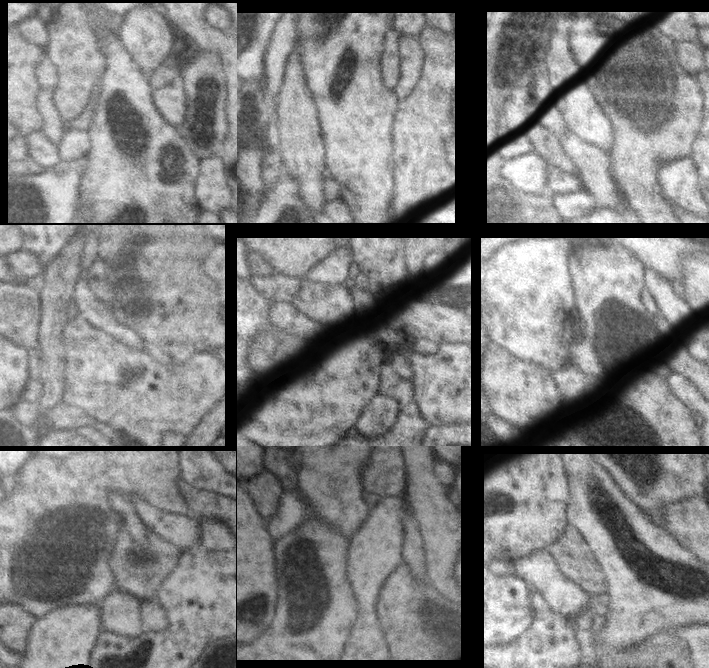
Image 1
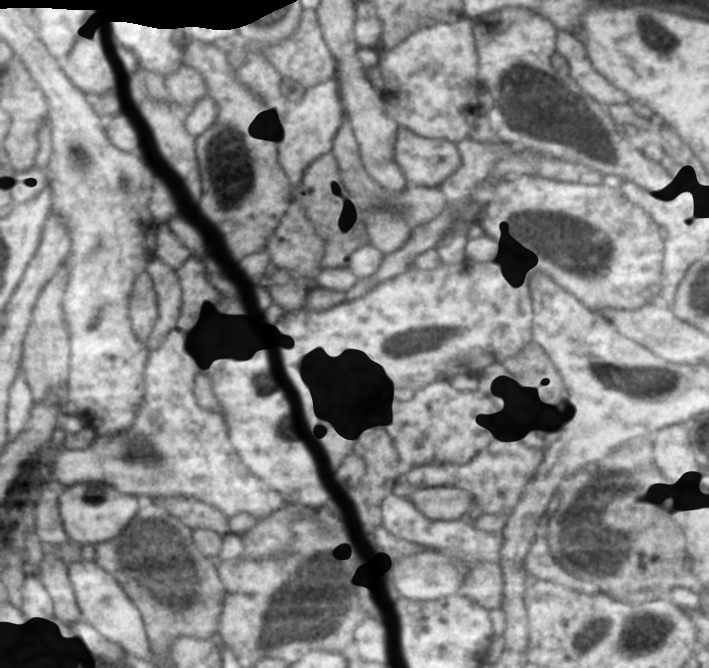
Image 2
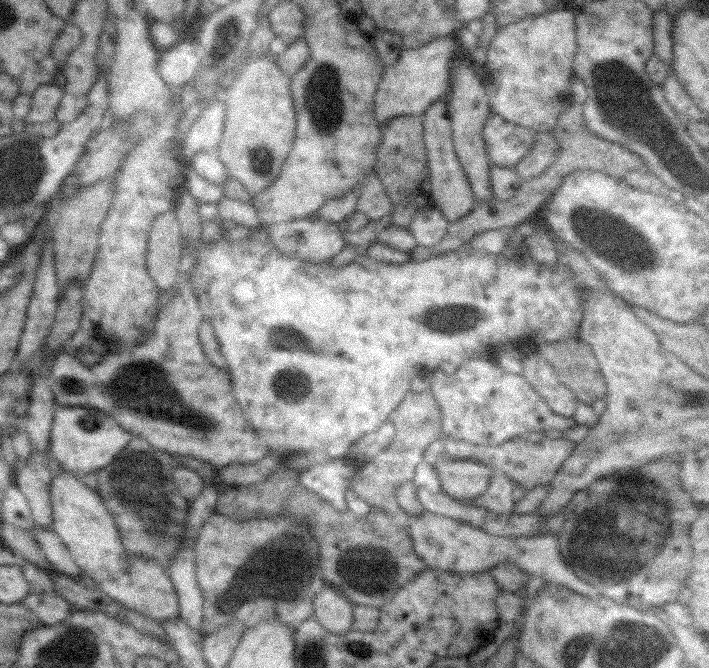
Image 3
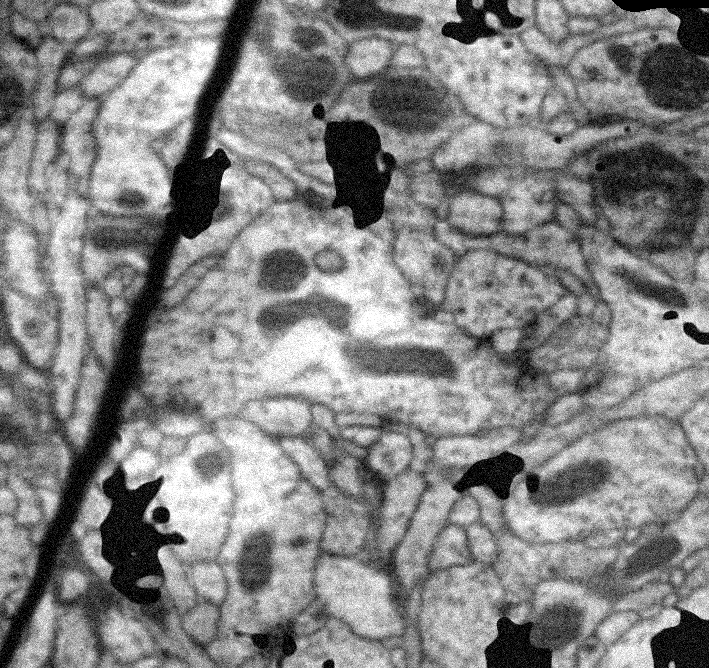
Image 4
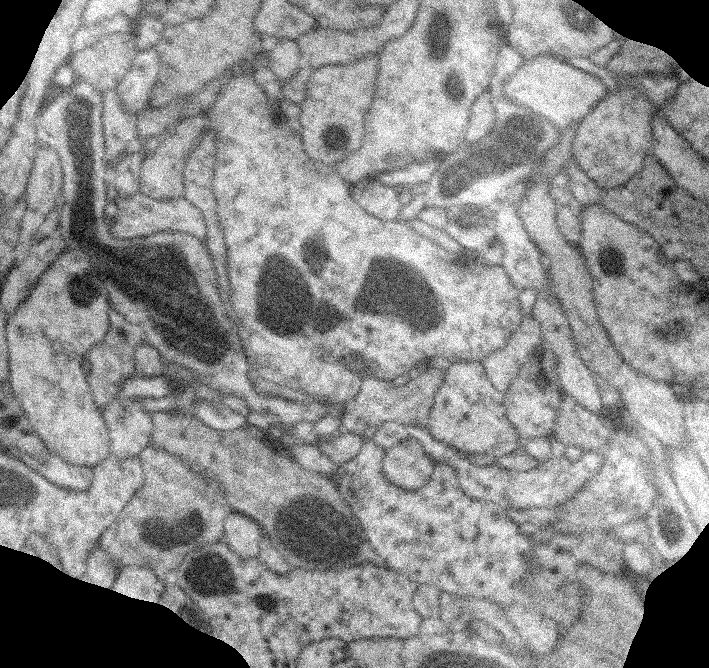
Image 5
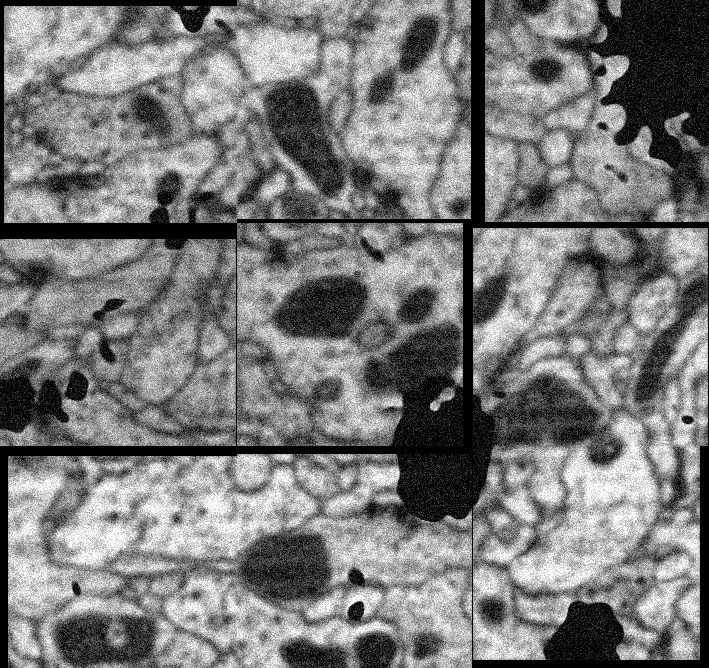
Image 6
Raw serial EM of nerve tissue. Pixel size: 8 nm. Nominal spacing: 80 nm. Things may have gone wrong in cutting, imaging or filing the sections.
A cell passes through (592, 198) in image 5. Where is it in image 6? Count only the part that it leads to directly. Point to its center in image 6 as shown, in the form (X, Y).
(293, 115)

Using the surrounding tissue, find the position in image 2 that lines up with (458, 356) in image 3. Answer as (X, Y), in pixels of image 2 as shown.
(413, 380)

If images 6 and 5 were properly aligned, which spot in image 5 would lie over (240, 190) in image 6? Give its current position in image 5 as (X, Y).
(531, 230)

